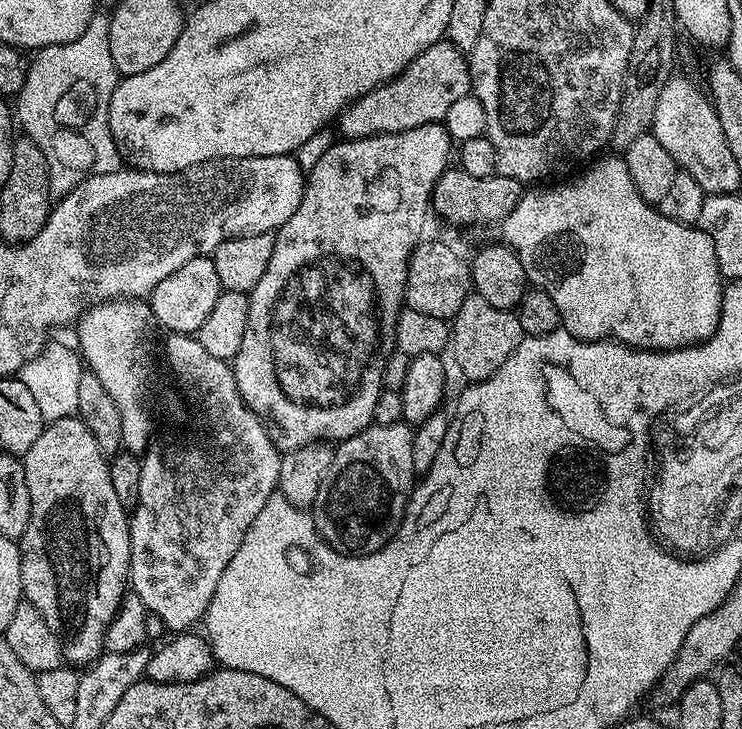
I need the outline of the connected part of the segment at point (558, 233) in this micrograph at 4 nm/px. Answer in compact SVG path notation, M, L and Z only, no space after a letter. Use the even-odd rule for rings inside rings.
M612 154L616 156L608 156L605 160L597 159L597 164L589 163L581 176L576 176L573 180L568 180L565 184L556 184L553 188L544 188L548 186L536 186L531 190L533 192L525 191L520 197L518 206L514 206L514 210L510 215L502 221L502 229L504 228L504 236L502 236L503 243L507 244L509 248L513 248L518 254L518 258L522 262L522 266L528 275L528 283L534 288L544 288L546 294L550 294L550 298L554 298L554 306L558 306L558 314L560 315L560 322L563 331L571 334L574 338L579 340L607 340L617 344L624 344L627 348L638 348L646 352L669 352L670 350L678 350L679 348L693 348L695 344L701 344L704 340L708 340L718 330L720 325L720 315L722 314L722 298L724 297L725 285L722 283L722 277L718 270L718 258L714 258L714 242L710 242L710 238L698 226L690 224L679 224L670 218L666 218L659 210L659 207L647 204L642 198L642 194L638 194L638 186L634 186L634 178L630 178L630 170L626 166L623 155Z

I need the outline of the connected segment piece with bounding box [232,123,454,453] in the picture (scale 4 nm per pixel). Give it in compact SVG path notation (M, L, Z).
M439 123L429 124L426 128L415 128L405 132L385 132L382 136L367 136L364 140L341 139L326 150L322 160L309 171L306 176L302 202L294 214L275 233L274 254L270 254L270 263L266 266L266 274L258 278L258 286L248 293L248 329L246 338L242 338L242 346L238 350L232 364L232 373L238 382L240 397L246 406L264 423L269 438L281 453L298 450L307 444L317 442L339 442L348 440L363 428L372 424L374 406L382 391L385 353L380 353L380 343L384 335L393 331L396 318L405 303L404 287L408 273L408 259L412 251L421 243L425 235L424 223L430 217L430 201L432 191L438 178L449 167L448 151L454 148L454 141L446 127Z

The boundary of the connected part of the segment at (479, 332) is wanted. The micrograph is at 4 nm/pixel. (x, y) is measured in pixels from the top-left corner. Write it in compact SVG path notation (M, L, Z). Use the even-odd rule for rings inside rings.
M470 294L450 321L450 353L456 359L465 381L485 380L496 375L506 358L514 354L523 336L524 331L515 311L498 310L498 306L490 306L486 298Z

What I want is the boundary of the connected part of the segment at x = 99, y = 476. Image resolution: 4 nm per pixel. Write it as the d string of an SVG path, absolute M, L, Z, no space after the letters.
M79 415L58 418L45 423L42 434L38 434L34 446L25 452L22 457L22 463L26 470L26 486L30 490L30 502L32 503L32 513L30 522L26 524L26 530L21 534L18 547L20 550L20 565L22 566L22 582L24 583L23 595L27 603L34 605L46 618L46 626L54 630L54 634L60 643L60 649L64 655L65 661L72 666L87 666L94 660L100 659L105 651L104 635L114 618L114 614L120 609L120 601L126 595L126 589L129 587L128 571L130 570L130 530L128 522L129 513L118 502L118 494L114 494L114 486L110 482L110 470L108 469L109 457L105 456L103 450L94 440L94 434L90 434L90 426L80 420Z

